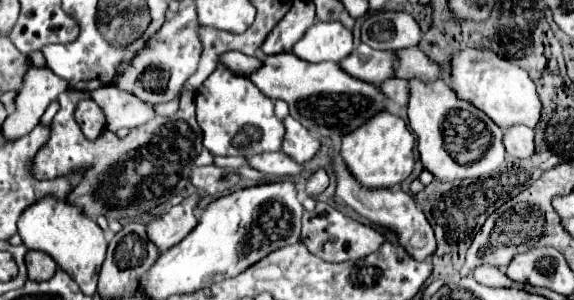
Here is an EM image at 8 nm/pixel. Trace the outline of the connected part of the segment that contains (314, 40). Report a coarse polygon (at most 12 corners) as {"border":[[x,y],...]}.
{"border":[[316,21],[294,45],[310,63],[340,61],[354,49],[352,31]]}

